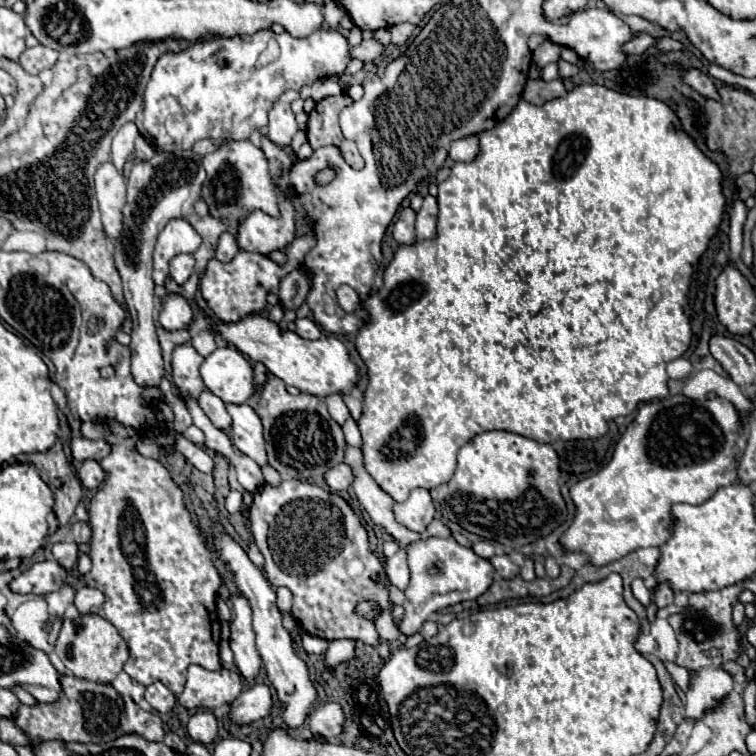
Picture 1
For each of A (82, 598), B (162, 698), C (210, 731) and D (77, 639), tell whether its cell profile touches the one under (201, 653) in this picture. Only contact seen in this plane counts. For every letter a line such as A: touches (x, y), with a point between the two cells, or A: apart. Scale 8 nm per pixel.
A: touches (98, 590)
B: touches (162, 684)
C: apart
D: touches (120, 636)

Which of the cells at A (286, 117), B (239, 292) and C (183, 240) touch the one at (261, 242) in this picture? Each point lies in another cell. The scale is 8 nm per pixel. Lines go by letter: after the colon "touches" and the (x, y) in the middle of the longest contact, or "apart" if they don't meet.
A: apart
B: touches (254, 251)
C: apart

